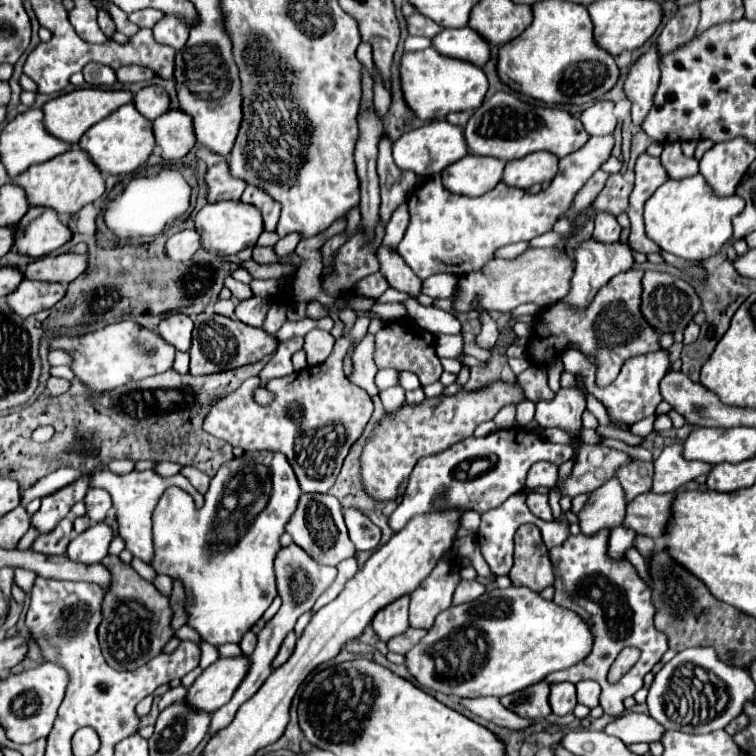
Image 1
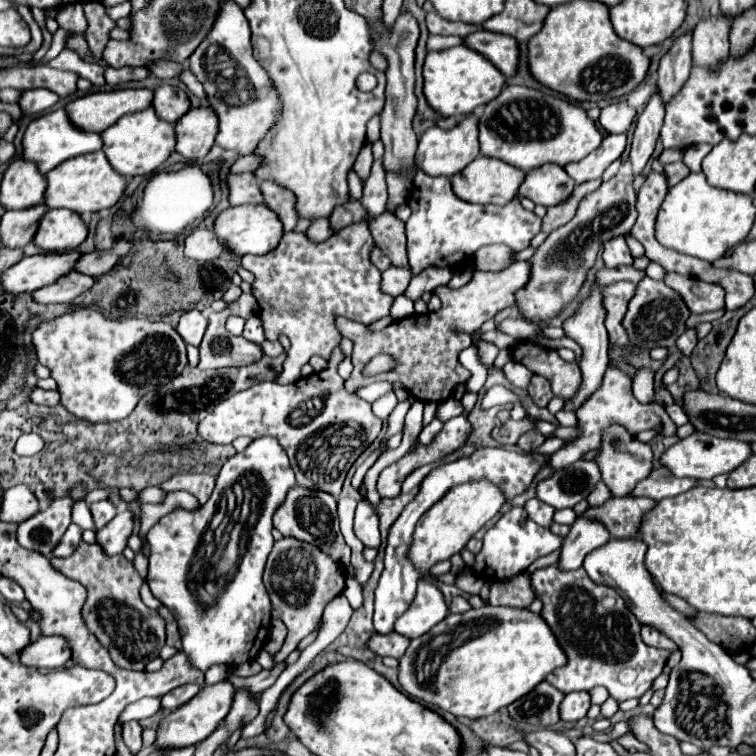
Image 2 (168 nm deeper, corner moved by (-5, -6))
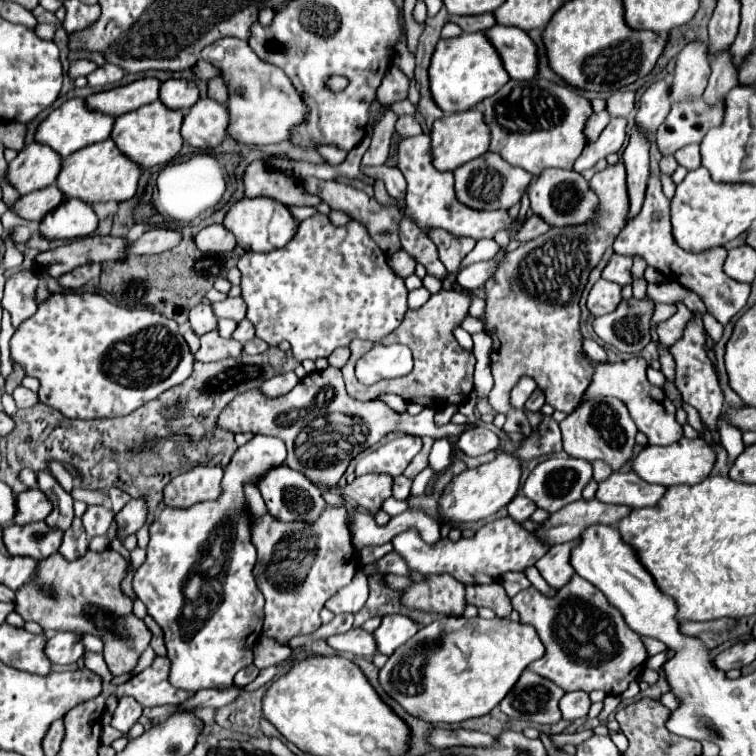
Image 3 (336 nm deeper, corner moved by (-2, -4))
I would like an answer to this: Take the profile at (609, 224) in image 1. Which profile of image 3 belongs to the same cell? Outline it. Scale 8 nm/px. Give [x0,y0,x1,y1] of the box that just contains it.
[603,252,633,286]

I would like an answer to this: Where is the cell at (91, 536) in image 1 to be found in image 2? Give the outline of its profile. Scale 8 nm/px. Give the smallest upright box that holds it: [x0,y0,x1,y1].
[96,510,134,556]

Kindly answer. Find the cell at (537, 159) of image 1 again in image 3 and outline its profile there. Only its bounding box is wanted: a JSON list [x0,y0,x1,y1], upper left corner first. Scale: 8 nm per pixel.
[527,168,597,226]

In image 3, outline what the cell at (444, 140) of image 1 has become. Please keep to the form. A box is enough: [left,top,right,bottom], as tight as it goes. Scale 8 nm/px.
[429,108,489,172]

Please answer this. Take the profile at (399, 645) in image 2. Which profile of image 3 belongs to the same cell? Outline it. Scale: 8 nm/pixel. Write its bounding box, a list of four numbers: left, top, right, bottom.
[327,628,377,656]

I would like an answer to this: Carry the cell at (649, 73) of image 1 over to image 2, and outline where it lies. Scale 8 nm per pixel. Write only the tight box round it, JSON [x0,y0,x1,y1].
[630,96,664,178]

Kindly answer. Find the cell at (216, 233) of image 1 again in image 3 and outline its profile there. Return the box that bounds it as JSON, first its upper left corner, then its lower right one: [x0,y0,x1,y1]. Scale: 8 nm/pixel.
[223,198,295,252]

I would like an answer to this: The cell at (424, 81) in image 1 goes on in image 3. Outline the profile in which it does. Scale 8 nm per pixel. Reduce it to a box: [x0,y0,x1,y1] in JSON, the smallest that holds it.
[429,32,509,112]

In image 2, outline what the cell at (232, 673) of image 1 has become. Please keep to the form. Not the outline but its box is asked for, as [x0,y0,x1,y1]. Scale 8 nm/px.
[154,680,234,750]

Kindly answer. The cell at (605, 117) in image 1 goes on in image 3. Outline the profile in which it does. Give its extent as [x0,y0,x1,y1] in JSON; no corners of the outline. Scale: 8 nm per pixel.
[607,92,635,118]

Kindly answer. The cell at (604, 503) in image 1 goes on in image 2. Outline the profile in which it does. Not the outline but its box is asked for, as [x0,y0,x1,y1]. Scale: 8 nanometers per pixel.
[558,518,610,570]

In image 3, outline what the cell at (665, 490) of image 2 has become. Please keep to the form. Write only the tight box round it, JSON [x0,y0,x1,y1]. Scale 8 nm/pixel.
[595,470,667,508]

